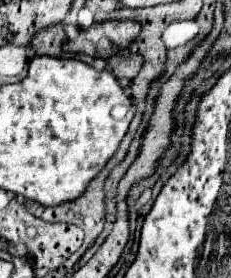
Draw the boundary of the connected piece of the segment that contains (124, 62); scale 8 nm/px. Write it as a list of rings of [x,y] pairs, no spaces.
[[[122,50],[120,54],[112,56],[106,60],[106,70],[110,70],[116,78],[134,78],[138,74],[138,70],[142,68],[142,58],[138,52],[130,50]]]

